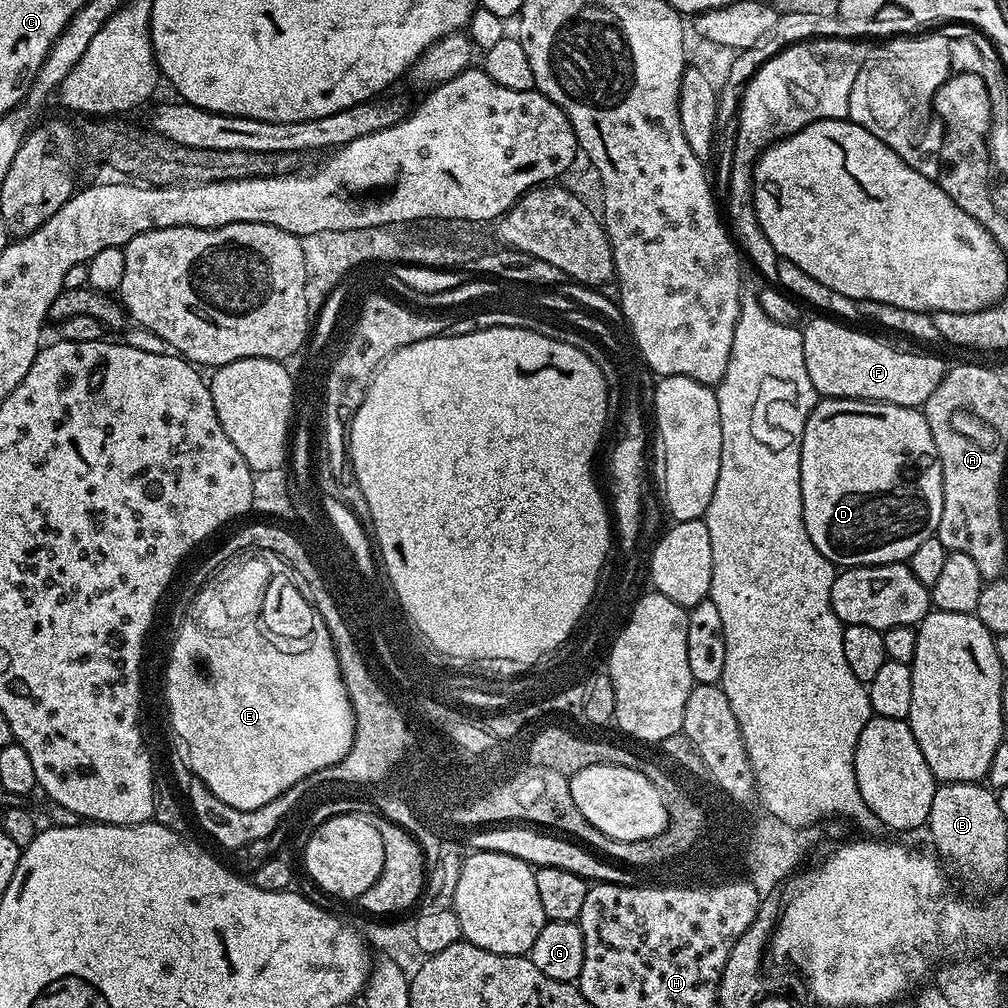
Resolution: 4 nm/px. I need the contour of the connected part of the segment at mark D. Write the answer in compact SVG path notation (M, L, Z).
M821 399L812 407L812 413L808 415L806 422L806 430L802 434L800 489L804 521L810 534L810 542L814 542L814 546L831 564L836 565L837 569L862 568L869 564L899 564L907 561L922 542L936 535L936 527L942 518L942 466L923 411L920 408L882 404L879 400Z

